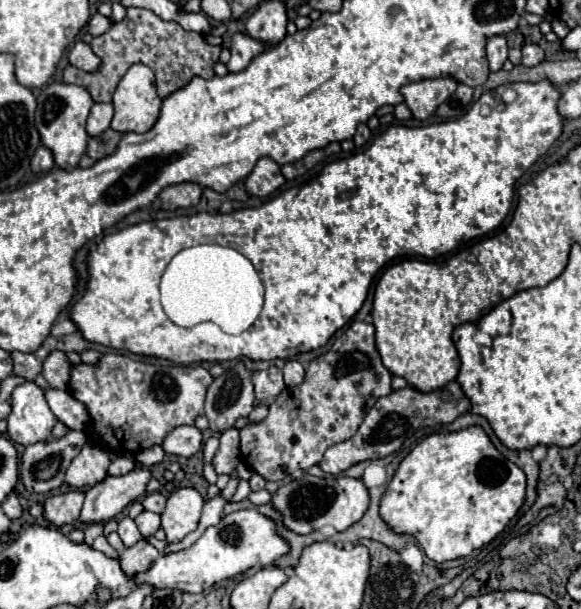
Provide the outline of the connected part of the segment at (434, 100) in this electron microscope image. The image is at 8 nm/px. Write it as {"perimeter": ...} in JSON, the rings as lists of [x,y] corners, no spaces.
{"perimeter":[[[437,77],[437,79],[421,79],[407,83],[401,93],[405,97],[407,107],[411,109],[415,119],[427,119],[435,113],[435,109],[455,93],[457,79],[453,77]]]}

